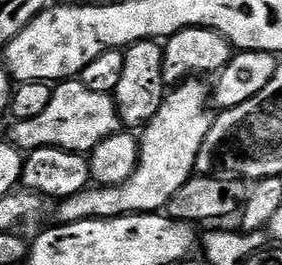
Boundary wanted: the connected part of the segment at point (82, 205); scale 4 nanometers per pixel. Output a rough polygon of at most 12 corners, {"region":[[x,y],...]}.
{"region":[[201,78],[167,94],[136,173],[57,204],[59,224],[161,212],[215,116]]}

